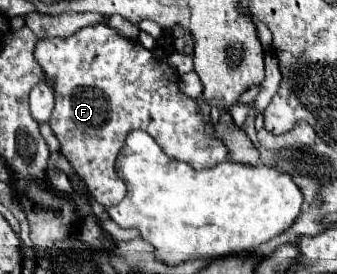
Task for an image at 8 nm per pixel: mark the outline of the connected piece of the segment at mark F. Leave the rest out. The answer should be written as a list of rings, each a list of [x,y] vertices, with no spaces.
[[[106,19],[96,25],[82,27],[78,33],[66,39],[38,39],[34,47],[34,59],[44,73],[44,81],[54,87],[54,113],[50,127],[62,145],[60,151],[100,205],[110,207],[120,203],[126,195],[124,183],[114,173],[114,161],[120,147],[124,145],[126,135],[134,129],[152,135],[170,159],[188,163],[196,171],[202,167],[210,169],[226,161],[226,147],[206,133],[204,121],[196,111],[196,101],[180,91],[178,73],[174,75],[174,69],[166,61],[156,59],[136,39],[128,41],[122,37],[116,29],[110,27]]]

